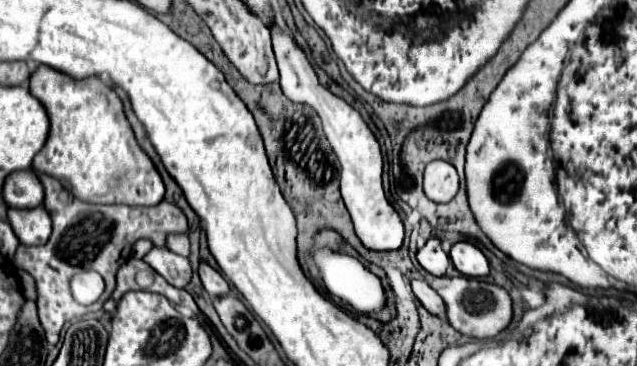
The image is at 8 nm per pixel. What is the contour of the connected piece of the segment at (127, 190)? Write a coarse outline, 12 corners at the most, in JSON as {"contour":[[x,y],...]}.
{"contour":[[49,66],[33,160],[89,204],[155,206],[163,180],[99,78]]}

